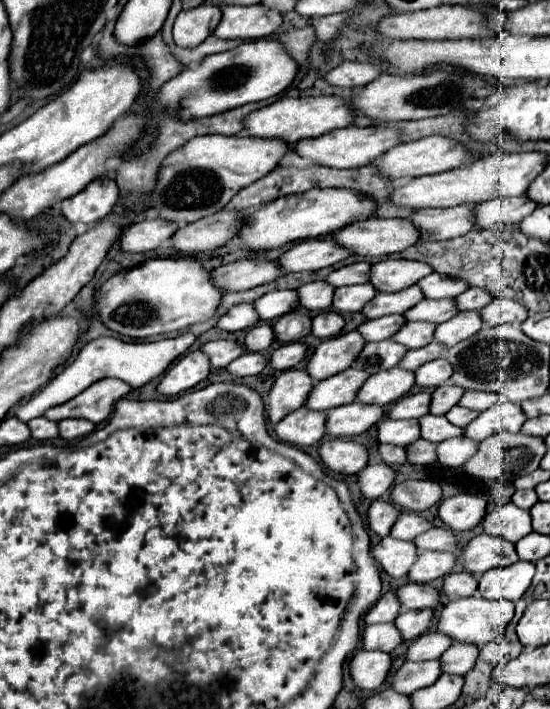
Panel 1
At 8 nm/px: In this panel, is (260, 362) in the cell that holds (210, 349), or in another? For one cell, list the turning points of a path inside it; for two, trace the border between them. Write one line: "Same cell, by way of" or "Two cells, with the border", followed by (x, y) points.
Two cells, with the border (226, 368), (232, 361), (234, 361), (234, 359), (237, 359), (238, 357), (240, 357), (240, 355), (243, 355), (245, 352)

